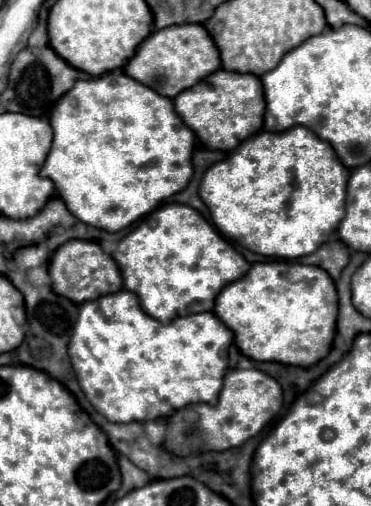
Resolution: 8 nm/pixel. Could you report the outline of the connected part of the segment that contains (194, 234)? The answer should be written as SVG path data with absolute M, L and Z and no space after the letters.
M166 203L146 215L112 253L118 263L124 289L134 291L148 315L162 323L190 313L214 309L214 299L224 285L240 279L250 263L192 207Z

